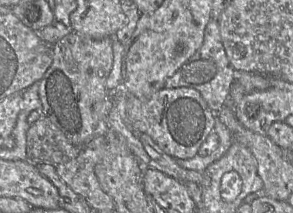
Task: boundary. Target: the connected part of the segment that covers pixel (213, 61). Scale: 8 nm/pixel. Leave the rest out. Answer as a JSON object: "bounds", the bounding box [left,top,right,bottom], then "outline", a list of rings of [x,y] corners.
{"bounds":[164,18,235,113],"outline":[[[211,18],[206,25],[201,47],[166,80],[164,88],[194,88],[201,94],[208,107],[216,113],[228,104],[229,92],[234,79],[235,70],[226,56],[218,20]]]}

